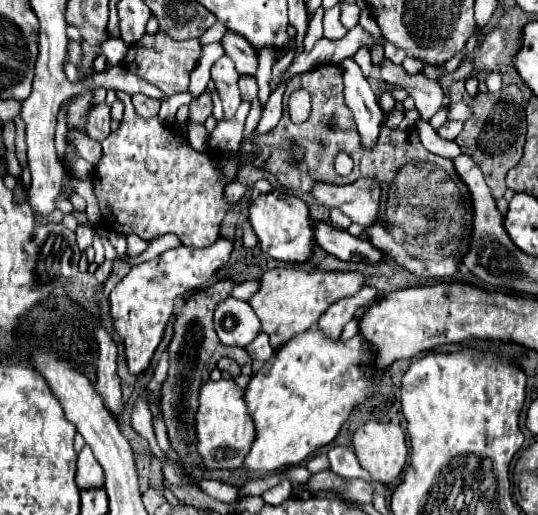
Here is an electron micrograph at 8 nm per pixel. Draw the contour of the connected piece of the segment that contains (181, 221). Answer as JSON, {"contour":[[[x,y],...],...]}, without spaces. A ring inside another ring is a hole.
{"contour":[[[116,91],[118,101],[124,103],[124,119],[120,129],[110,133],[102,143],[104,153],[100,165],[94,173],[94,193],[102,211],[104,223],[122,235],[136,233],[144,241],[152,241],[160,235],[172,233],[180,239],[184,247],[208,247],[220,237],[220,223],[228,211],[228,201],[224,199],[224,189],[228,183],[238,179],[238,173],[230,179],[220,173],[220,157],[210,149],[196,151],[190,143],[172,129],[172,125],[160,123],[158,117],[144,119],[136,115],[130,95]]]}

